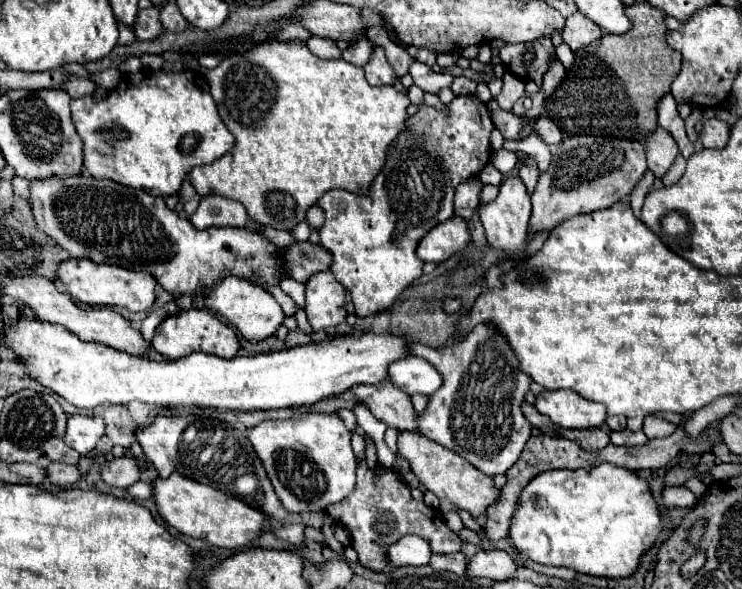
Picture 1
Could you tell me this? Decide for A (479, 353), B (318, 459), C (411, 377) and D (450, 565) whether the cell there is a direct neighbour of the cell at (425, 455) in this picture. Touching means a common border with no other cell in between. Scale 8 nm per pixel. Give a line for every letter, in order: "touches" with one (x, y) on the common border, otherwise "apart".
A: touches (456, 453)
B: apart
C: apart
D: apart

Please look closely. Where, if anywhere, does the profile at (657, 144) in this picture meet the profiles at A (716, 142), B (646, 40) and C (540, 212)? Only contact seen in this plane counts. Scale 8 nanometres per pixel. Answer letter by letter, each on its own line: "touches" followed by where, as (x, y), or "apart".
A: apart
B: touches (651, 134)
C: touches (645, 156)

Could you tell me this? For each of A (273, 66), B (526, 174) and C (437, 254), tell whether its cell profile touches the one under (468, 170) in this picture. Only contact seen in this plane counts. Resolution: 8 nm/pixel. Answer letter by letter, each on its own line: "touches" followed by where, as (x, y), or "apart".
A: touches (369, 185)
B: apart
C: touches (425, 235)

